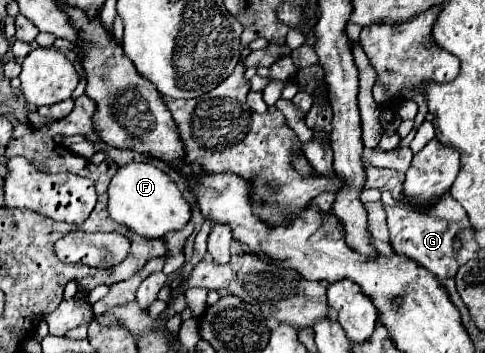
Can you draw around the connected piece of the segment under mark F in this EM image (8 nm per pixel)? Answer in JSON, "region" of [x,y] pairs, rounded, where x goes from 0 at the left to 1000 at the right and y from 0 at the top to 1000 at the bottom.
{"region":[[[260,465],[239,487],[223,527],[223,606],[268,657],[318,680],[338,674],[346,657],[375,652],[392,623],[392,578],[330,476],[313,465]]]}

